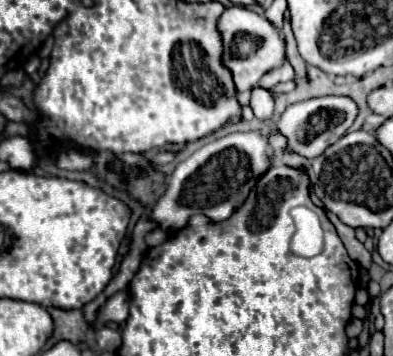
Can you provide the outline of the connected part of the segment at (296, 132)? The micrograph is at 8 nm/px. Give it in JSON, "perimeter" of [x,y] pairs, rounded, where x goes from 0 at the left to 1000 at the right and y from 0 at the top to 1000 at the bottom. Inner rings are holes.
{"perimeter":[[[827,267],[827,272],[802,272],[802,278],[781,278],[766,289],[751,289],[740,301],[730,301],[730,312],[720,317],[720,329],[700,346],[700,357],[730,379],[735,390],[735,419],[756,424],[761,435],[776,435],[786,447],[812,441],[837,407],[858,402],[898,351],[898,340],[908,334],[908,289],[893,272],[878,267]]]}

